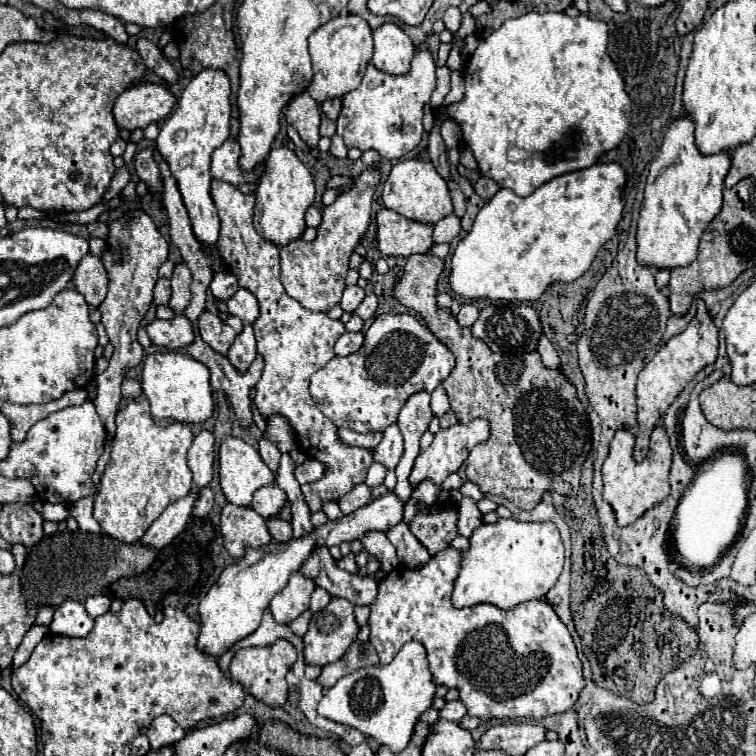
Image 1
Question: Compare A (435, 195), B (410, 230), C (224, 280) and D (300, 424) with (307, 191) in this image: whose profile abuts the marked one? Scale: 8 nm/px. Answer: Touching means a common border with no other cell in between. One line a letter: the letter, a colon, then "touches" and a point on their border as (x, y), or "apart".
A: apart
B: apart
C: apart
D: touches (254, 225)

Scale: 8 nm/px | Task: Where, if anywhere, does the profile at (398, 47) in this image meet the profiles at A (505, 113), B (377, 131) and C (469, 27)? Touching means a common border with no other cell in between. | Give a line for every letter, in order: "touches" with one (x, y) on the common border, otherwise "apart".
A: apart
B: touches (394, 74)
C: apart

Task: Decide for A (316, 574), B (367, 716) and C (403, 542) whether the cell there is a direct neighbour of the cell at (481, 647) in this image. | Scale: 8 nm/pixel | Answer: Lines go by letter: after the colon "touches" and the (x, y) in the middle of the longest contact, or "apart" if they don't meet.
A: touches (377, 593)
B: touches (425, 658)
C: touches (416, 568)

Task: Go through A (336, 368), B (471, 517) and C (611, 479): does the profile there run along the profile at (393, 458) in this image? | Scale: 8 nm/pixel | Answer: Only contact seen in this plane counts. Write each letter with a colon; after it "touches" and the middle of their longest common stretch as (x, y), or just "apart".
A: touches (388, 426)
B: apart
C: apart

